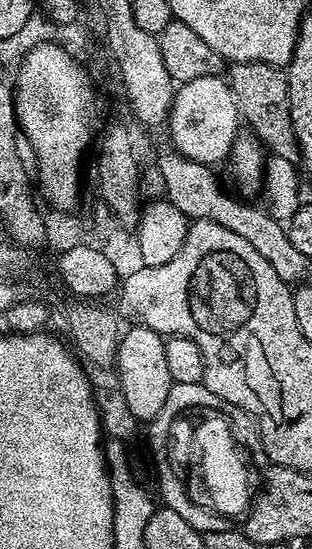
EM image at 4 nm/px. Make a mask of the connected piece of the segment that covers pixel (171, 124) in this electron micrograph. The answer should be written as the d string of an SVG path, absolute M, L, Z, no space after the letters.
M196 78L192 82L181 85L174 93L174 100L170 106L168 117L168 129L170 128L170 140L173 151L181 156L187 156L207 166L217 165L217 160L225 159L229 153L230 144L234 141L237 124L240 124L238 107L230 93L229 83L222 78Z

